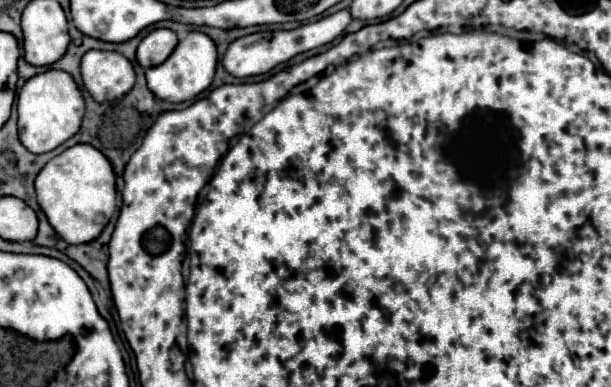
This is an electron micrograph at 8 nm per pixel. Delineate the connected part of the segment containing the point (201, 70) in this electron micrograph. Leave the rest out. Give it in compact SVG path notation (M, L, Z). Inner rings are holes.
M192 31L188 33L178 47L172 51L172 55L156 67L150 67L146 71L146 79L148 79L148 87L152 89L152 93L160 99L166 101L190 101L194 99L198 93L202 93L204 89L210 87L212 79L214 79L214 69L216 69L216 61L218 61L218 53L216 53L216 45L214 41L200 31Z

